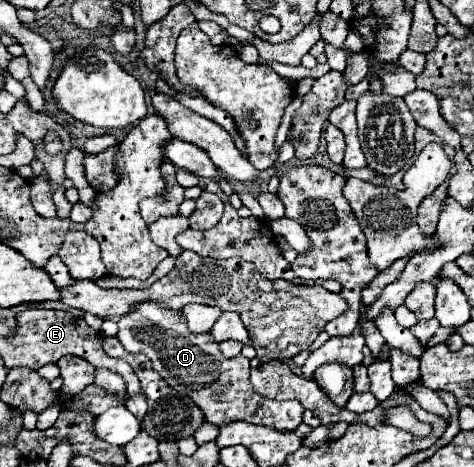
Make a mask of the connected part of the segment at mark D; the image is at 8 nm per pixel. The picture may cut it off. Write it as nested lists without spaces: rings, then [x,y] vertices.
[[[143,302],[133,306],[129,314],[123,316],[121,334],[117,334],[123,348],[131,354],[145,354],[161,378],[181,394],[187,394],[205,414],[205,420],[213,426],[225,426],[229,422],[245,420],[251,424],[263,424],[275,430],[293,432],[303,418],[305,408],[297,400],[269,400],[259,396],[249,382],[249,360],[245,356],[223,358],[213,336],[191,334],[187,322],[183,322],[183,312],[167,310],[159,302]]]

